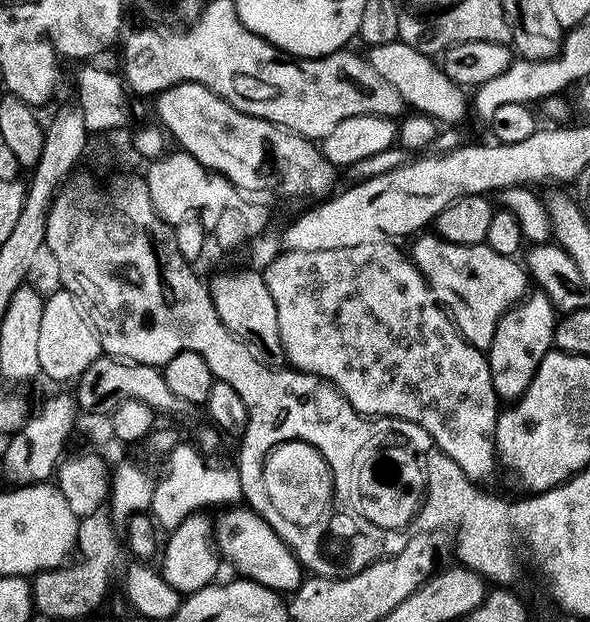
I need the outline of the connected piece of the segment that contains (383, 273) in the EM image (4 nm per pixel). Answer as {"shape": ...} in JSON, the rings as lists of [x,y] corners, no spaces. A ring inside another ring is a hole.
{"shape":[[[371,241],[354,245],[352,248],[322,249],[320,252],[284,249],[272,259],[268,267],[263,269],[262,274],[270,289],[270,297],[274,297],[274,305],[278,309],[278,333],[282,337],[284,358],[295,370],[317,375],[333,383],[342,393],[342,397],[346,397],[346,401],[350,401],[350,405],[360,415],[405,419],[416,423],[422,429],[426,429],[434,446],[443,455],[450,457],[450,461],[454,461],[454,465],[458,465],[458,469],[462,469],[462,473],[467,479],[473,481],[488,479],[495,473],[496,467],[498,468],[496,453],[498,398],[490,377],[487,354],[464,340],[460,330],[453,323],[451,314],[445,310],[436,292],[424,280],[422,272],[417,269],[411,258],[405,252],[403,255],[395,245],[397,244],[392,241]]]}

